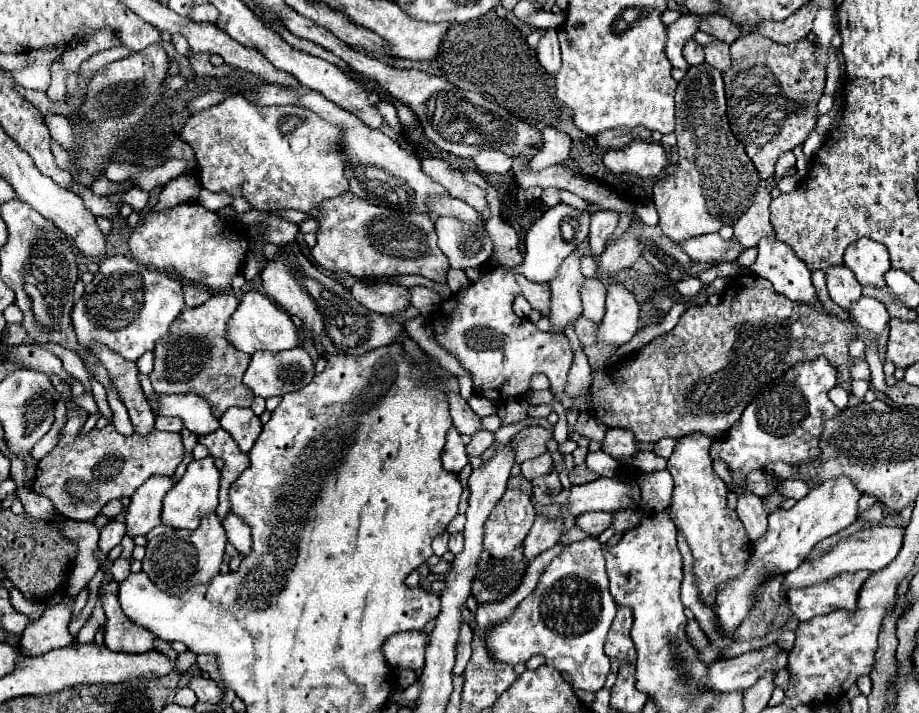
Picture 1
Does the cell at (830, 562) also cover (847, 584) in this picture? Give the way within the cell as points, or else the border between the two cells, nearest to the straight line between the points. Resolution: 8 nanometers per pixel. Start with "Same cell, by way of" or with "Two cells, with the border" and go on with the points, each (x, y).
Two cells, with the border (785, 596), (789, 589), (822, 583), (823, 581), (834, 579), (840, 574), (864, 570), (871, 573)

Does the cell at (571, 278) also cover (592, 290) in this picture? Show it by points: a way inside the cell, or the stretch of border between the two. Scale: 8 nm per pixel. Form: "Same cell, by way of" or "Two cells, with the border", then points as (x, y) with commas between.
Two cells, with the border (582, 316), (582, 299), (580, 296), (580, 290), (582, 290), (584, 280), (586, 278)

